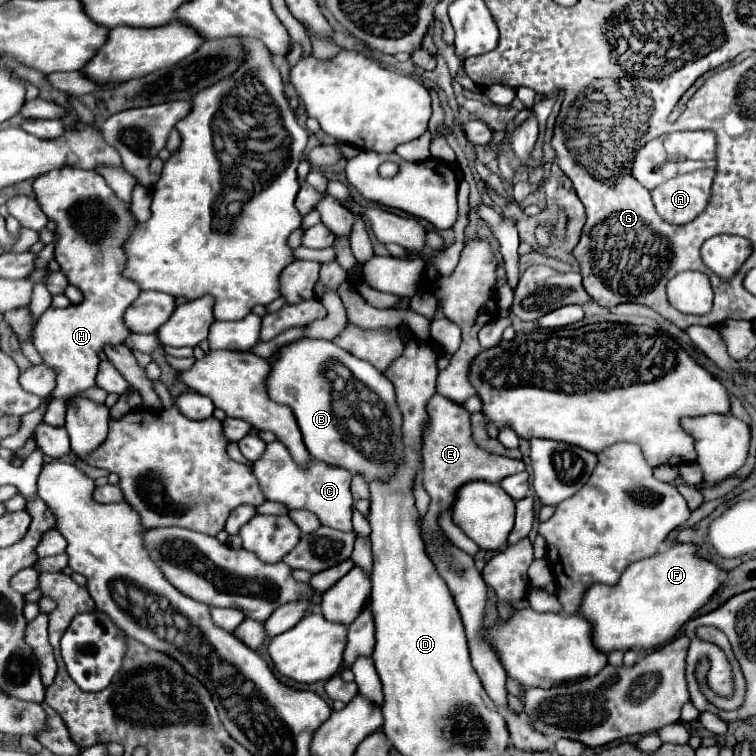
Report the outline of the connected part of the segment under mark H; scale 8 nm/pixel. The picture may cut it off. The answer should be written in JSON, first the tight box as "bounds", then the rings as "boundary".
{"bounds":[32,167,140,397],"boundary":[[[70,167],[48,171],[36,177],[34,193],[42,211],[58,225],[56,231],[60,237],[56,243],[56,261],[69,284],[77,286],[84,294],[80,305],[66,309],[48,307],[32,327],[32,343],[42,357],[42,363],[58,371],[52,397],[68,397],[94,385],[102,345],[122,343],[130,333],[124,327],[122,315],[138,297],[140,289],[120,273],[124,265],[122,245],[136,217],[116,199],[104,177],[96,171]]]}

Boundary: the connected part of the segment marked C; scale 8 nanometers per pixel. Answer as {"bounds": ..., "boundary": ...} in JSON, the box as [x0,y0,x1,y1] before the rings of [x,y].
{"bounds":[252,441,352,531],"boundary":[[[280,441],[268,443],[258,461],[252,463],[252,473],[258,479],[260,491],[268,501],[278,501],[288,509],[308,509],[318,515],[320,523],[338,531],[352,531],[352,495],[350,495],[350,471],[328,465],[324,461],[312,461],[310,469],[300,469]]]}

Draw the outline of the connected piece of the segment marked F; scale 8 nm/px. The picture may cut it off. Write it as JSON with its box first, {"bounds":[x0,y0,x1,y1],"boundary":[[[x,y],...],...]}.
{"bounds":[578,545,724,655],"boundary":[[[674,545],[664,553],[656,553],[630,565],[616,585],[590,585],[578,611],[592,623],[592,643],[598,651],[608,655],[612,651],[654,649],[668,643],[712,597],[722,581],[724,571],[714,563],[696,557],[694,545]]]}

